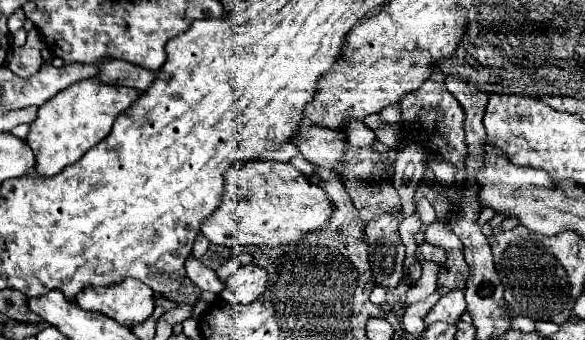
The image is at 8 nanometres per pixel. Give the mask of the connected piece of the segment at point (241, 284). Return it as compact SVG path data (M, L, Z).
M254 263L240 267L228 281L222 291L222 297L230 303L252 303L266 289L266 271Z

